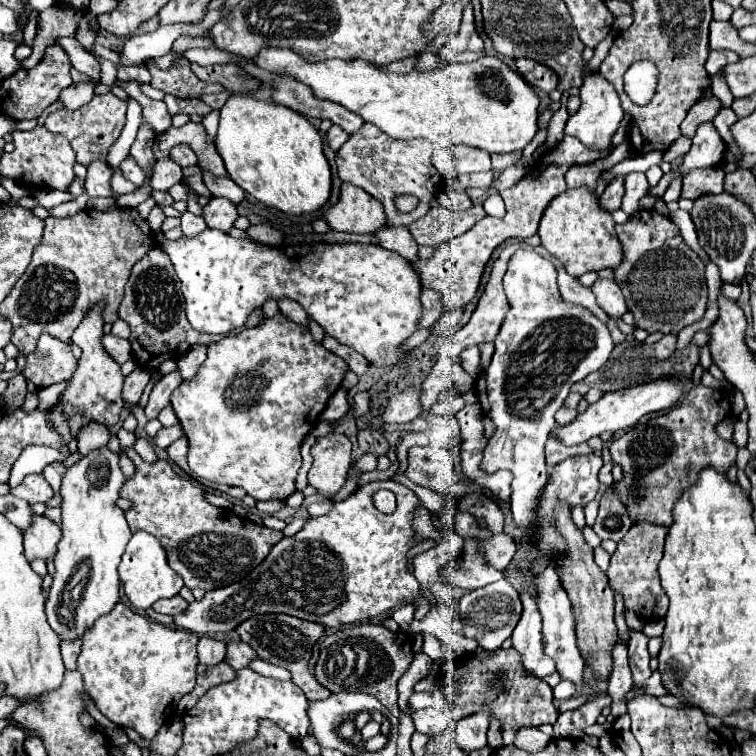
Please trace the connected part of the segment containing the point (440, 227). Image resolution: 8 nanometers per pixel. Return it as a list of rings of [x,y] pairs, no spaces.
[[[472,205],[468,211],[462,213],[448,211],[446,207],[432,207],[426,217],[414,221],[414,225],[410,225],[408,229],[418,245],[442,245],[466,233],[484,215],[486,213],[482,205]]]

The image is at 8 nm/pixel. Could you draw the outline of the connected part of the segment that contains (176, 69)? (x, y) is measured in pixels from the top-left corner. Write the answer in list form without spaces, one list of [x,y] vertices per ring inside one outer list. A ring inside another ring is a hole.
[[[180,59],[170,71],[160,71],[156,67],[148,67],[152,73],[152,81],[150,85],[164,91],[164,93],[172,93],[178,99],[186,99],[186,97],[198,97],[204,93],[220,93],[222,87],[214,85],[214,83],[202,83],[198,77],[194,77],[192,69],[190,69],[190,61]]]

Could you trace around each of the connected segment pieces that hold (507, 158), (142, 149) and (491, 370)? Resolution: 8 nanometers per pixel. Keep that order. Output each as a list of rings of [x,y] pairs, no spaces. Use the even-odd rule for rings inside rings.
[[[514,151],[514,153],[506,153],[506,155],[492,155],[492,167],[496,173],[502,173],[506,167],[510,167],[512,163],[516,163],[520,159],[522,151]]]
[[[140,127],[140,129],[138,129],[138,137],[136,137],[136,141],[134,141],[132,149],[130,149],[130,155],[140,163],[140,167],[146,171],[148,177],[150,177],[150,167],[148,167],[148,165],[150,165],[152,159],[154,159],[154,155],[152,155],[154,139],[156,139],[154,131],[148,131],[146,127]]]
[[[518,249],[512,255],[508,263],[508,271],[504,275],[504,289],[512,309],[506,313],[500,333],[494,339],[496,351],[490,367],[484,373],[480,373],[480,377],[476,379],[476,393],[484,409],[484,415],[488,415],[496,425],[496,433],[484,449],[482,469],[488,473],[494,473],[498,469],[508,469],[514,473],[514,493],[512,493],[514,521],[516,521],[516,527],[524,533],[524,537],[528,537],[530,549],[538,551],[540,539],[536,537],[536,527],[538,527],[536,517],[538,517],[544,487],[550,477],[548,465],[544,461],[544,443],[550,431],[554,431],[556,427],[554,413],[562,407],[564,399],[570,393],[570,387],[576,381],[584,379],[590,373],[596,373],[610,359],[614,341],[606,325],[602,325],[602,321],[594,313],[590,313],[580,305],[568,303],[560,297],[554,265],[542,259],[536,251]]]

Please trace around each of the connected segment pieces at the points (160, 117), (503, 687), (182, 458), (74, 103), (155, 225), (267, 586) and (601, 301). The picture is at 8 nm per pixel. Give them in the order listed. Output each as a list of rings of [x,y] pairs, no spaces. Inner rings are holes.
[[[126,81],[124,85],[126,85],[124,91],[126,91],[128,95],[132,95],[132,97],[142,105],[144,121],[150,123],[150,125],[156,129],[156,133],[162,133],[172,126],[172,116],[168,112],[163,100],[154,100],[146,97],[146,95],[140,91],[140,85],[138,85],[136,81]]]
[[[514,647],[492,651],[488,657],[466,655],[456,659],[456,673],[452,675],[458,681],[460,695],[452,707],[454,721],[460,721],[472,713],[482,709],[490,709],[490,719],[498,719],[500,731],[504,735],[504,743],[510,745],[514,741],[514,731],[524,725],[538,727],[542,723],[554,725],[558,719],[558,709],[552,703],[552,689],[548,683],[538,679],[534,673],[526,671],[522,665],[522,655]]]
[[[180,437],[178,441],[174,441],[166,451],[168,451],[168,457],[170,457],[180,469],[184,469],[184,471],[192,477],[192,471],[190,471],[188,463],[186,463],[186,451],[188,451],[188,441],[186,441],[186,437]]]
[[[96,79],[82,81],[82,83],[74,83],[74,85],[70,85],[70,89],[62,91],[60,101],[64,103],[66,109],[78,109],[78,107],[86,105],[88,101],[92,101],[92,97],[96,95],[96,93],[94,93],[96,85],[98,85]]]
[[[155,205],[151,209],[150,215],[147,218],[147,222],[149,223],[153,231],[157,231],[160,230],[165,218],[166,216],[162,212],[162,210],[158,207],[158,205]]]
[[[376,481],[358,487],[352,495],[348,495],[344,501],[334,503],[330,513],[322,517],[310,517],[302,531],[298,531],[292,537],[284,537],[280,543],[274,545],[266,561],[262,561],[252,573],[250,579],[242,579],[234,585],[208,591],[202,601],[194,601],[188,605],[186,613],[180,613],[174,617],[174,623],[186,631],[194,631],[198,635],[212,635],[212,633],[226,633],[236,629],[242,621],[254,615],[264,613],[286,613],[304,621],[312,621],[324,627],[338,625],[352,625],[370,621],[374,617],[386,615],[394,611],[394,607],[408,603],[412,599],[420,597],[418,581],[410,573],[410,557],[408,551],[422,543],[422,539],[414,539],[416,531],[412,527],[414,511],[422,507],[420,499],[404,485],[394,481]],[[378,489],[390,489],[396,495],[396,513],[384,515],[372,505],[372,493]]]
[[[596,279],[596,283],[592,285],[592,291],[598,299],[598,305],[610,317],[620,317],[626,313],[626,301],[614,279]]]

